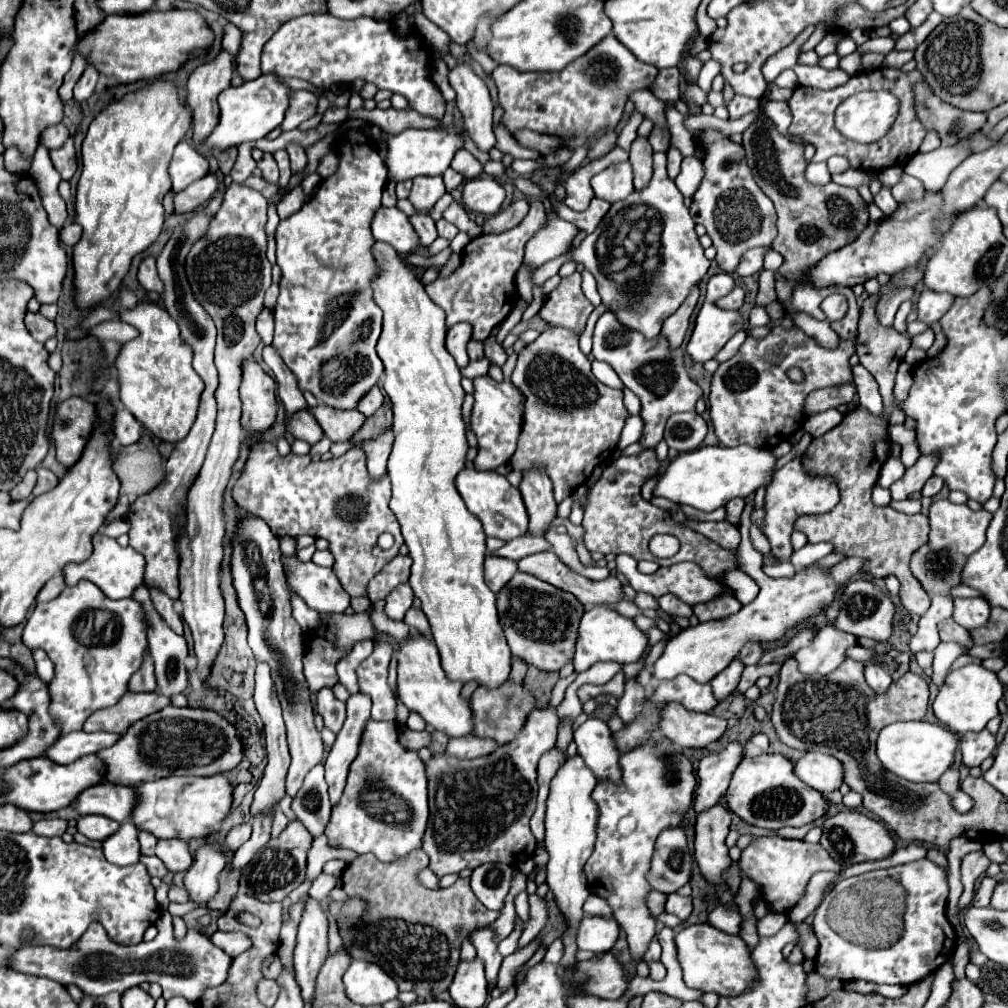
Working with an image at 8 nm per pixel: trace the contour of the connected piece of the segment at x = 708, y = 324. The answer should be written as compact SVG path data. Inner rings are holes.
M706 301L696 317L696 325L688 343L688 353L694 361L706 363L712 359L740 329L744 327L740 311L726 311Z

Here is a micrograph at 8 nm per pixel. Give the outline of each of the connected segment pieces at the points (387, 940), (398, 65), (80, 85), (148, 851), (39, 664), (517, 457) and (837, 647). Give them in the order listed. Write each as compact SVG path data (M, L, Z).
M422 849L392 863L382 863L370 853L356 857L342 873L342 887L348 897L360 897L366 909L358 919L340 917L342 903L330 901L328 915L336 919L342 949L352 959L372 961L398 983L400 991L414 991L418 997L432 999L444 993L454 979L460 951L454 951L452 945L468 937L472 929L494 923L498 911L480 905L468 879L458 879L448 889L422 887L416 881L418 861L426 861Z
M318 13L286 21L274 33L262 51L262 73L274 71L280 77L306 79L316 87L332 87L334 83L350 85L362 77L378 89L404 95L410 101L410 109L442 119L446 103L430 79L428 55L428 47L418 33L398 37L390 21L370 17L344 21L328 13Z
M88 65L86 71L82 73L82 77L78 79L76 87L74 87L74 99L76 101L86 101L94 93L96 81L98 81L98 71L92 65Z
M138 831L138 841L140 841L140 853L142 855L154 855L156 847L156 837L148 831Z
M34 649L32 657L36 661L36 673L38 673L38 677L48 683L54 677L54 665L52 665L52 661L48 659L48 655L42 649Z
M548 327L534 343L528 343L518 353L512 383L526 397L526 427L522 427L510 465L516 471L542 467L552 481L554 499L560 503L584 485L592 469L614 451L628 417L622 403L624 395L592 375L590 361L578 347L578 337L560 327Z
M826 625L816 633L810 647L796 651L794 659L798 661L800 671L806 675L812 675L812 673L828 675L846 659L844 653L854 643L856 643L854 635Z

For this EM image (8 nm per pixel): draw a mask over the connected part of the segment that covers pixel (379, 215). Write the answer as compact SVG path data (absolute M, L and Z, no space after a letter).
M380 207L374 213L372 235L376 241L392 245L400 257L406 257L420 245L414 227L408 221L408 215L398 207Z

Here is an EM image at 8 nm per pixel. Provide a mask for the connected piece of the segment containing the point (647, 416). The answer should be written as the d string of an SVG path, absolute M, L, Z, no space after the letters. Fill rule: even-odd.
M606 311L594 327L592 355L598 361L602 359L610 363L614 371L620 375L622 383L640 397L640 417L644 421L640 445L646 449L654 449L662 441L664 425L672 413L694 411L696 401L702 397L700 385L688 375L684 367L684 353L680 349L670 349L664 335L646 339L642 333L626 329L612 311Z

